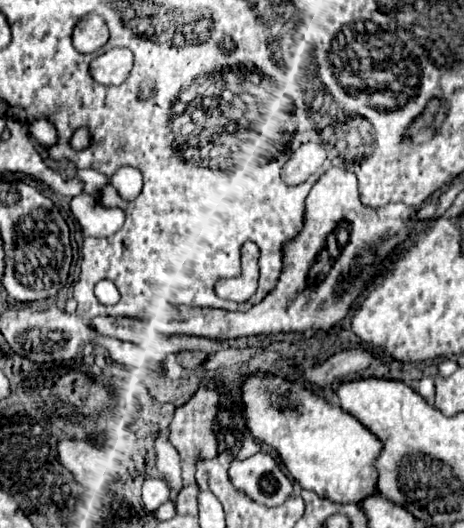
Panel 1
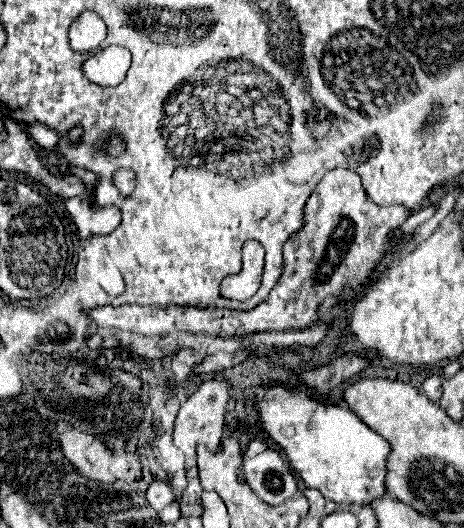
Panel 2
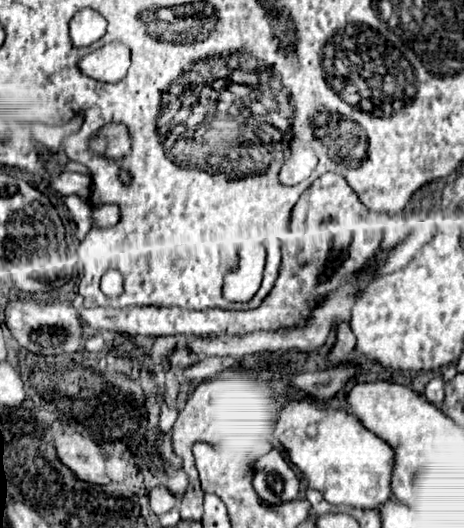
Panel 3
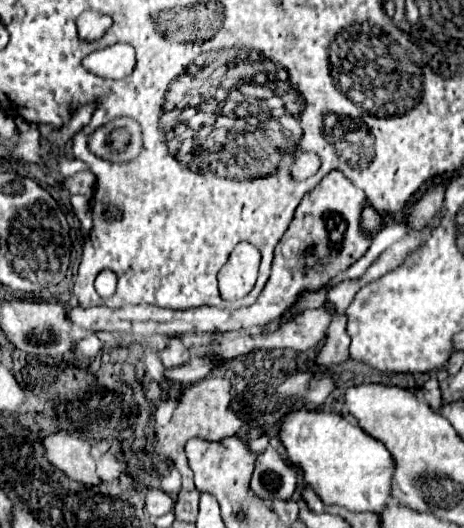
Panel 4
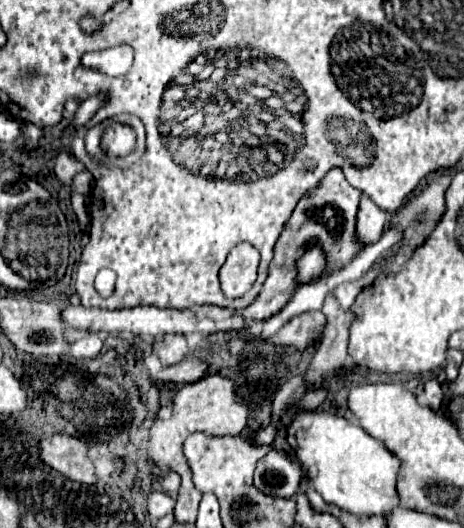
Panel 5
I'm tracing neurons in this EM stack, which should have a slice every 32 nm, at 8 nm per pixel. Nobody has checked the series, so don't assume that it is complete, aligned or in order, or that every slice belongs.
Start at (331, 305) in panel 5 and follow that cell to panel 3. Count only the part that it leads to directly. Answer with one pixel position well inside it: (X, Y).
(342, 351)

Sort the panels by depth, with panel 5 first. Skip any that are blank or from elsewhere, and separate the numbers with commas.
5, 4, 3, 2, 1

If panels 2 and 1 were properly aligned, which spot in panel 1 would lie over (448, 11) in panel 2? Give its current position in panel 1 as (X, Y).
(455, 3)

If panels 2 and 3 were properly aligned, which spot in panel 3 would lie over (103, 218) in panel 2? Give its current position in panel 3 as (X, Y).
(102, 215)

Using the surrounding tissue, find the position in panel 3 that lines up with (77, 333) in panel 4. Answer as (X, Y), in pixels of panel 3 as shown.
(83, 332)

